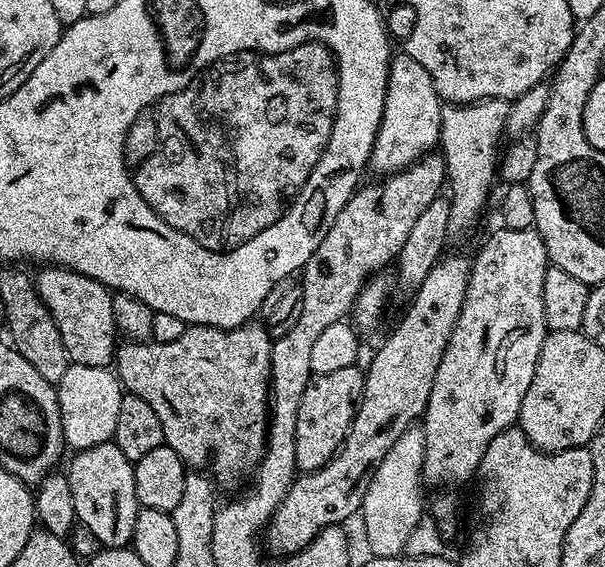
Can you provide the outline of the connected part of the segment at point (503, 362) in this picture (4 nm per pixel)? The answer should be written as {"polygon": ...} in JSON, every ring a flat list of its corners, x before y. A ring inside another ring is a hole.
{"polygon":[[498,228,483,242,483,247,479,250,479,255,474,255,471,265,471,276,469,278,469,288,465,294,465,304,461,306,461,316,453,328,453,336,449,336,449,344,445,348,445,356,441,356,441,368,437,368,437,380,433,380,433,392,429,392,429,404,423,413,421,425,425,432,425,464,423,465,423,480,428,487,435,488,455,488,458,482,467,482,476,477,481,458,485,455,485,450,489,442,493,440,503,429,514,427,519,421,521,404,525,400,525,392,533,384,533,372,537,368,537,360,541,356,543,341,548,336,547,321,545,320,545,272,548,268,547,253,545,244,541,236,535,229,529,230,509,230]]}

